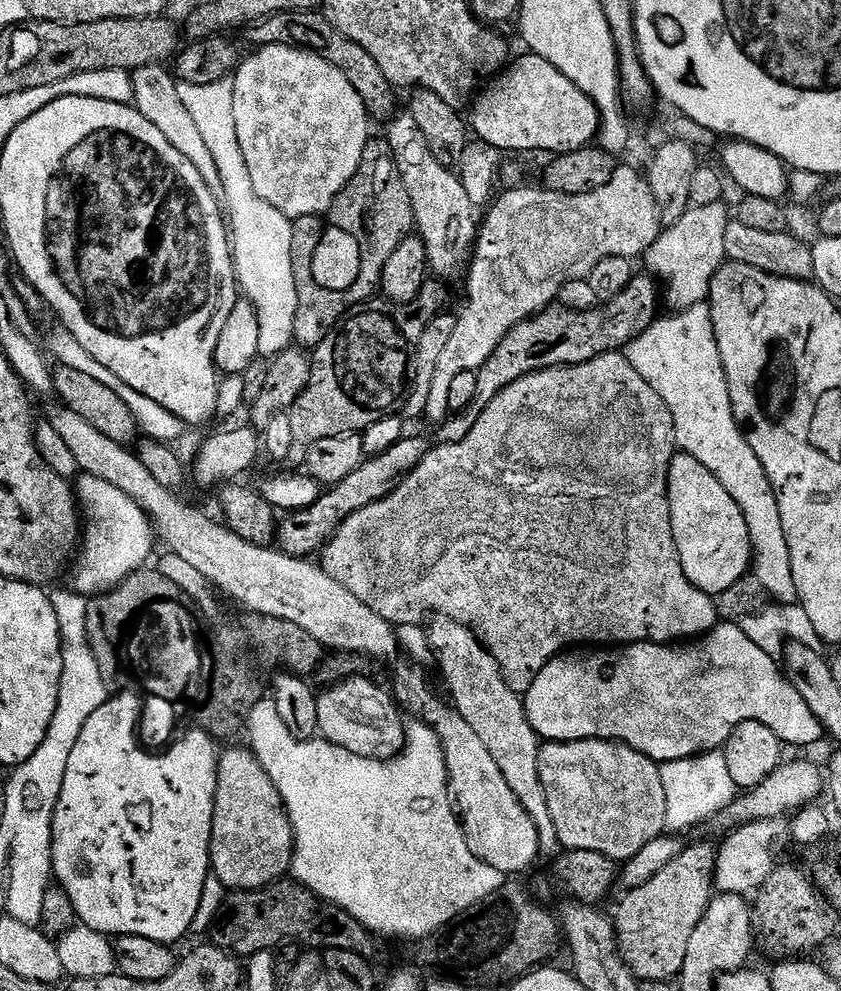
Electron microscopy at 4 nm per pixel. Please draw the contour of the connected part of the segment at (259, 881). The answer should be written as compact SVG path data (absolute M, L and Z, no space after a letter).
M251 747L221 751L216 761L216 801L210 838L211 875L237 892L263 890L287 877L296 839L282 798Z

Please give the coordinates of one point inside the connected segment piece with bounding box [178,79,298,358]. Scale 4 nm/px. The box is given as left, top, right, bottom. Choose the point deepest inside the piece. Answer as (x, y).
(261, 236)

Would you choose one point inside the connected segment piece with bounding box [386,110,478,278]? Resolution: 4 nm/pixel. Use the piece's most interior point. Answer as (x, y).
(446, 221)

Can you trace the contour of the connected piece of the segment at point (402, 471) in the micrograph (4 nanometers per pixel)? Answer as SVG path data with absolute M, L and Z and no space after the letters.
M408 434L404 439L394 442L390 450L377 456L368 456L358 466L358 470L354 470L354 474L331 485L313 504L297 512L289 512L279 521L275 538L279 551L287 556L315 557L336 533L338 526L342 526L342 522L350 518L350 514L358 514L358 510L390 495L420 465L429 450L430 443L428 444L426 437Z

